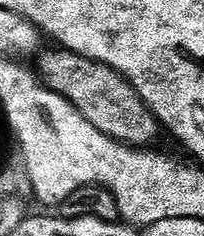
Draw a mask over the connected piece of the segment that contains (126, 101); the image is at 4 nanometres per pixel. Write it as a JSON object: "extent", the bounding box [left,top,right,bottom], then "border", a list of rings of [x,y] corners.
{"extent":[36,49,160,148],"border":[[[47,49],[37,59],[39,62],[36,65],[37,73],[47,88],[68,100],[68,104],[77,108],[80,116],[84,116],[84,120],[88,120],[92,128],[100,128],[104,136],[135,148],[150,148],[155,145],[160,123],[126,78],[112,68],[71,50],[53,49]]]}

